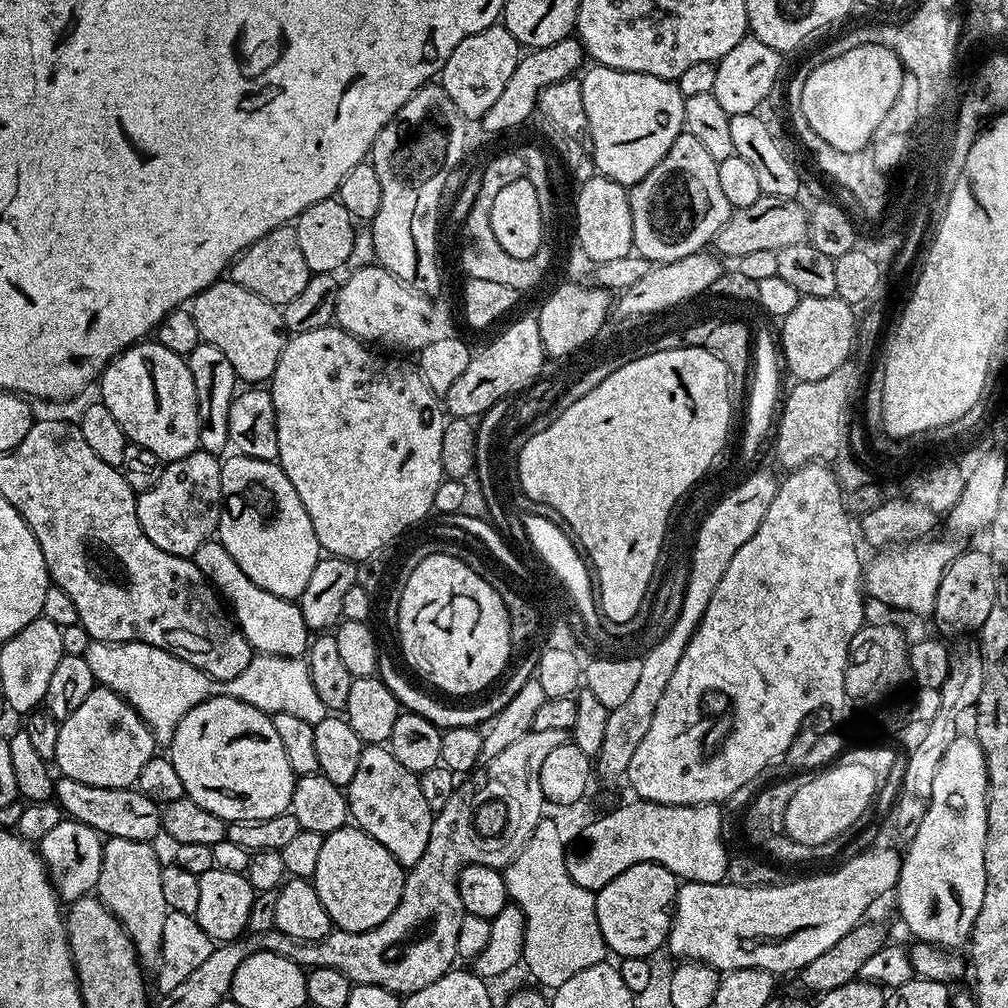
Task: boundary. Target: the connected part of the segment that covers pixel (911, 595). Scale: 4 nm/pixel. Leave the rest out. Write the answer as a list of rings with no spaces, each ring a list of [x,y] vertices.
[[[929,538],[918,544],[905,544],[895,550],[884,550],[872,565],[862,572],[862,588],[869,597],[888,608],[913,612],[916,616],[931,617],[936,610],[938,588],[944,581],[948,567],[954,563],[958,548],[944,540]]]

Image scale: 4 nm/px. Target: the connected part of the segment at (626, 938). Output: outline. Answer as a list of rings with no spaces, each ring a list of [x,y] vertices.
[[[635,864],[630,866],[630,870],[622,870],[618,878],[606,882],[595,897],[598,926],[602,930],[607,951],[617,952],[620,958],[655,957],[655,952],[665,947],[668,938],[677,887],[676,875],[661,864]]]

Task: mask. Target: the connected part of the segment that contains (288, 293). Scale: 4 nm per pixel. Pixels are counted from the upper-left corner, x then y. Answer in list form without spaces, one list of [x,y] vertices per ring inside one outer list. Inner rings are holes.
[[[295,227],[271,228],[265,236],[258,238],[249,248],[244,249],[232,261],[230,279],[238,286],[246,286],[246,290],[254,290],[258,298],[266,298],[266,302],[283,306],[295,298],[306,287],[306,282],[314,275],[306,266],[306,258],[298,246],[298,234]]]

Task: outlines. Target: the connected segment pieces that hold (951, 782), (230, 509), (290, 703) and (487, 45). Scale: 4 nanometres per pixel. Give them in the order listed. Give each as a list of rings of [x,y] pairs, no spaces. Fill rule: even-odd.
[[[960,734],[942,756],[941,764],[934,774],[933,794],[927,802],[928,808],[917,833],[907,845],[908,853],[903,853],[900,883],[894,889],[899,919],[908,925],[911,935],[917,941],[937,946],[969,943],[986,890],[984,847],[988,829],[988,767],[984,761],[984,752],[980,749],[980,741],[968,736]]]
[[[239,454],[228,458],[220,466],[222,507],[218,539],[254,586],[295,601],[306,590],[314,566],[322,559],[310,514],[306,514],[298,490],[290,486],[290,478],[286,478],[279,463]]]
[[[92,640],[84,652],[86,662],[94,674],[97,685],[103,686],[121,696],[133,710],[145,720],[152,730],[157,745],[171,745],[178,722],[211,696],[229,696],[238,698],[250,706],[266,713],[281,712],[294,714],[302,722],[317,724],[322,722],[329,710],[318,698],[317,691],[310,680],[308,661],[295,656],[253,655],[250,666],[238,674],[238,678],[215,680],[210,674],[190,666],[182,658],[135,640],[125,644],[107,644],[101,640]]]
[[[497,22],[486,30],[478,30],[478,34],[470,34],[470,38],[462,38],[458,46],[454,46],[454,54],[446,58],[444,69],[440,71],[438,82],[450,94],[450,102],[458,106],[458,110],[469,121],[479,121],[494,106],[494,102],[506,90],[506,82],[510,82],[510,74],[518,66],[522,55],[522,46]]]

